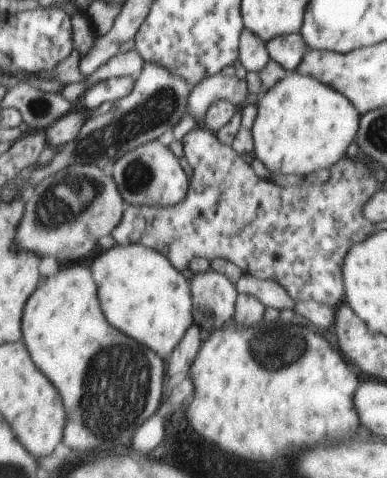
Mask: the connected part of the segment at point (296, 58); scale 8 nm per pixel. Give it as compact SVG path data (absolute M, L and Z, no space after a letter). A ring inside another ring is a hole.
M299 33L272 37L265 42L265 46L271 59L287 73L295 71L307 49Z

